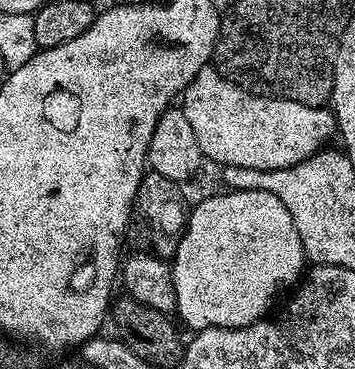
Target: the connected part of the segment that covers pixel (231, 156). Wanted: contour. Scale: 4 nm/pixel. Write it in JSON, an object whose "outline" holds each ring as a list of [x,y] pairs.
{"outline":[[[206,67],[199,71],[199,75],[195,75],[195,79],[191,79],[191,83],[185,88],[185,92],[179,101],[179,108],[187,115],[187,120],[191,122],[191,128],[195,130],[195,139],[199,139],[199,147],[201,148],[202,158],[218,161],[218,166],[230,165],[231,167],[243,167],[244,169],[286,169],[292,165],[298,165],[301,161],[315,156],[330,144],[329,141],[334,140],[337,133],[337,119],[333,116],[328,108],[308,105],[306,109],[301,109],[303,103],[297,105],[285,105],[285,101],[259,101],[247,97],[244,93],[240,93],[237,89],[233,89],[233,85],[224,73],[213,67]]]}

